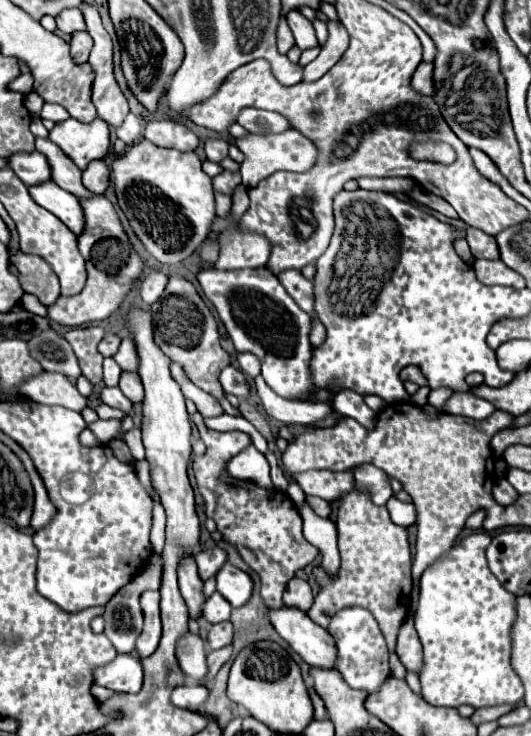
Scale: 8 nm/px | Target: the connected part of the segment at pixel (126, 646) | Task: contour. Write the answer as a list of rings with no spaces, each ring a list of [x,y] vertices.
[[[136,576],[136,582],[126,584],[112,602],[106,604],[104,634],[122,654],[130,654],[134,650],[134,642],[142,632],[142,612],[138,600],[144,590],[160,590],[160,576]]]

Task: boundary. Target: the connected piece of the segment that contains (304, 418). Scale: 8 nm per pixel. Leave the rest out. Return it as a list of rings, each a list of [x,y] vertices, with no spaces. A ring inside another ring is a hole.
[[[258,376],[256,378],[256,390],[258,396],[262,398],[264,410],[284,422],[284,424],[312,424],[322,420],[332,408],[328,404],[312,404],[312,402],[298,402],[298,400],[286,400],[278,394],[272,392],[272,388],[268,384],[264,384],[264,378]]]

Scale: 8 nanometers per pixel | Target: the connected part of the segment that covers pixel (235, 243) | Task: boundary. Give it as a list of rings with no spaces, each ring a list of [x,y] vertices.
[[[232,222],[220,234],[220,256],[216,260],[218,270],[236,270],[236,268],[260,268],[266,266],[270,258],[268,238],[258,234],[248,234],[240,230],[238,222]]]

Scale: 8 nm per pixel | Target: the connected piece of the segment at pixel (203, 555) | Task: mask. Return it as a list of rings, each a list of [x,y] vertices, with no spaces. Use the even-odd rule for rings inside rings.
[[[212,548],[212,550],[204,550],[198,552],[196,556],[196,564],[198,564],[198,574],[202,580],[208,580],[216,574],[216,570],[220,570],[220,566],[226,562],[226,552],[220,548]]]

